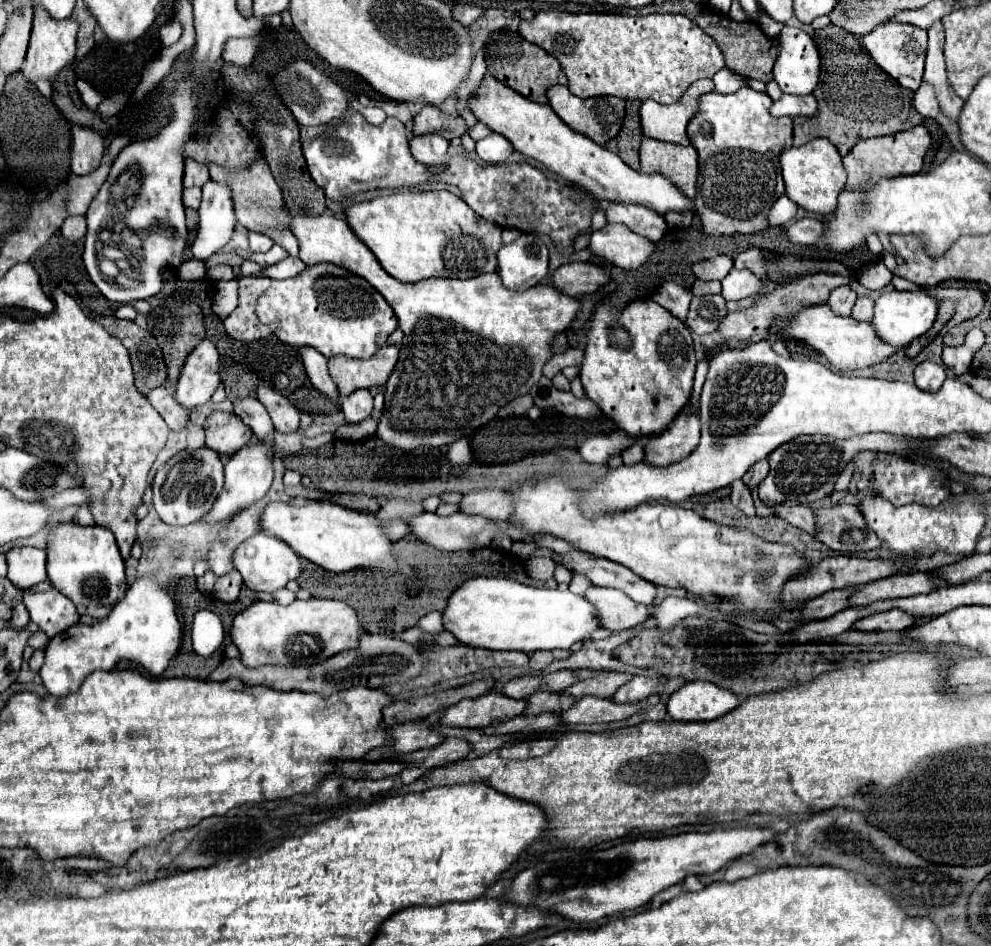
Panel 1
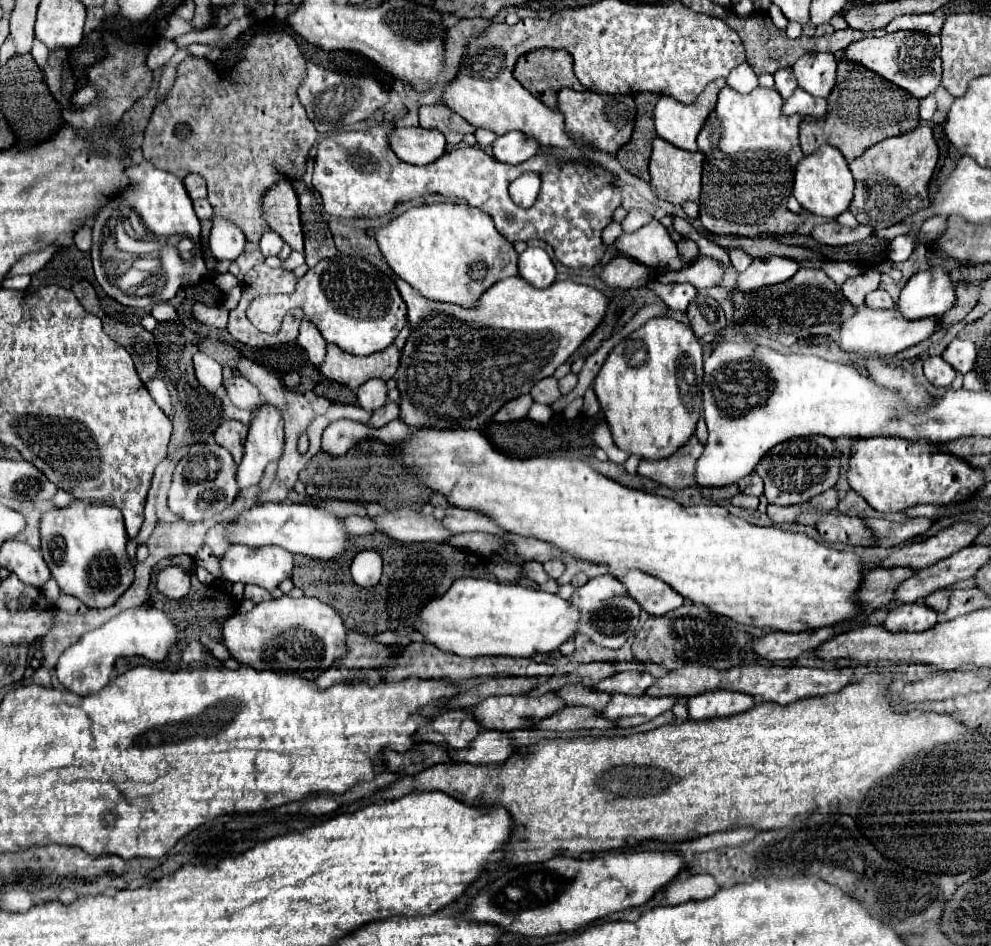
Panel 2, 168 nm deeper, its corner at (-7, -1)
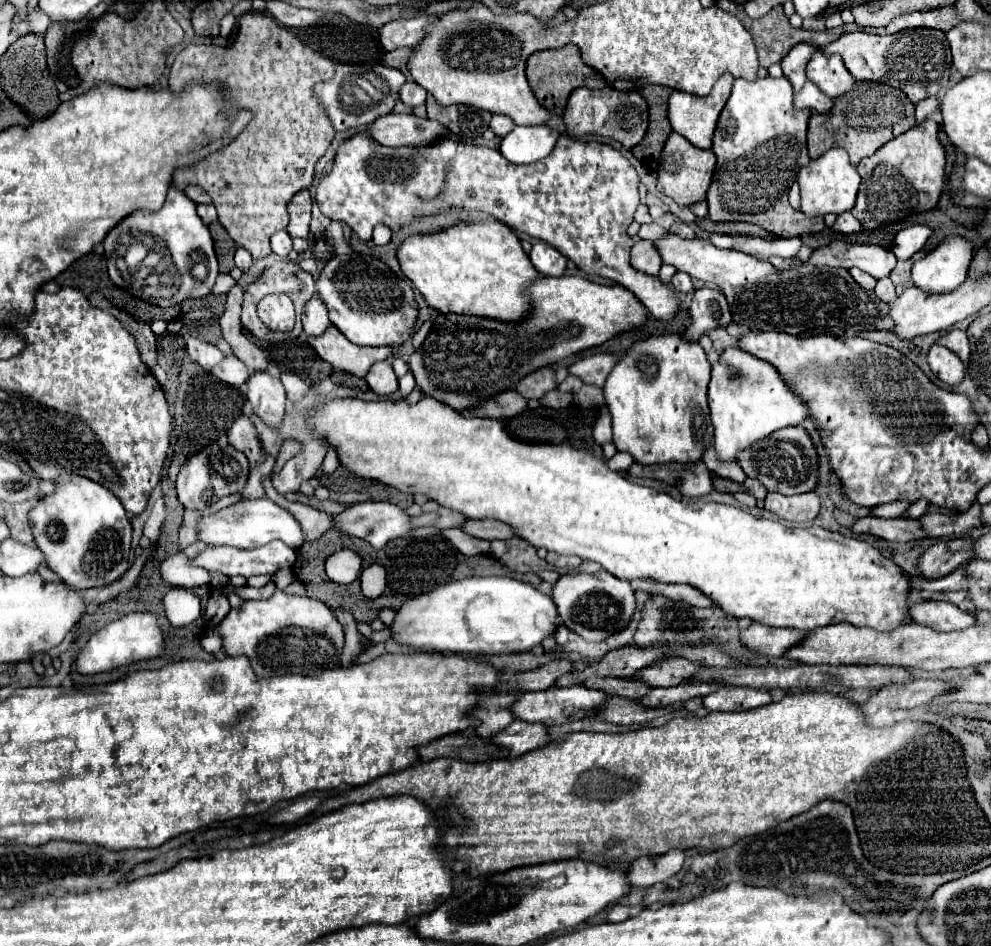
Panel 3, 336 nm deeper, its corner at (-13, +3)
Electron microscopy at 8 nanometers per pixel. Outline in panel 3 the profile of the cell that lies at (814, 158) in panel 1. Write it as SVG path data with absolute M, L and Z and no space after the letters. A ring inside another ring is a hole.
M830 148L820 158L810 160L798 172L798 184L800 184L800 196L802 196L800 210L804 214L810 214L810 216L824 216L828 212L842 214L842 212L852 210L852 206L856 202L856 192L860 186L860 174L850 164L844 148Z

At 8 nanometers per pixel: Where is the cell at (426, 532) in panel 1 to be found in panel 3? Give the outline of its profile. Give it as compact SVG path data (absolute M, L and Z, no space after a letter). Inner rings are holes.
M360 502L336 516L336 530L368 540L374 550L382 550L394 538L414 532L406 510L390 502Z

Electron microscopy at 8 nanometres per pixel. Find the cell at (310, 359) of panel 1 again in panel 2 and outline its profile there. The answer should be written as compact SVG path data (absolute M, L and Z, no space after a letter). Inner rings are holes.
M302 320L302 326L300 326L300 332L298 332L298 338L296 342L306 350L310 362L314 366L320 366L324 362L324 356L326 356L326 340L322 338L320 330L310 322L310 320Z

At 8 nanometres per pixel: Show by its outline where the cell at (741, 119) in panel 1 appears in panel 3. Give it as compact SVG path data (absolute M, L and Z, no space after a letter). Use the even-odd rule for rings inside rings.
M736 78L732 94L720 112L712 138L712 152L718 158L708 188L708 218L714 222L734 220L758 224L780 238L794 238L824 230L822 216L806 216L788 202L788 190L800 168L810 162L806 150L808 110L794 110L788 78L746 80Z

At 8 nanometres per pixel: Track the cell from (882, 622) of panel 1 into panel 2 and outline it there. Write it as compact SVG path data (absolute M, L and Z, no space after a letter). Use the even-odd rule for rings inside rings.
M900 604L890 610L884 626L890 632L924 632L938 624L938 614L920 604Z

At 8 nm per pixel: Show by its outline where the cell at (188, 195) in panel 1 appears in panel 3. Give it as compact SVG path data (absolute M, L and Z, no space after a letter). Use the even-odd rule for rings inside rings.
M198 204L198 216L204 220L204 224L210 224L216 220L216 206L214 204Z

